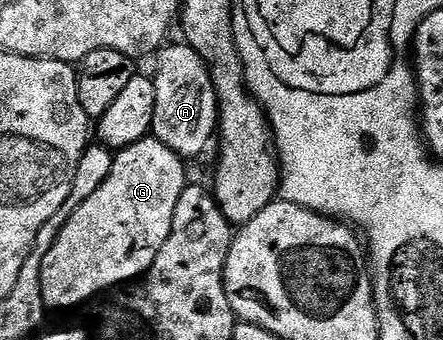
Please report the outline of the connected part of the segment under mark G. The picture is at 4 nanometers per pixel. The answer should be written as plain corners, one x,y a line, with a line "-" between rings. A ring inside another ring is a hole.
152,136
140,138
135,144
116,151
107,180
103,180
91,197
75,208
71,220
67,220
59,236
55,236
51,252
43,256
41,291
50,311
73,310
81,305
84,307
98,296
145,276
155,264
163,244
167,244
167,236
171,236
175,204
179,204
179,196
187,185
184,165
186,163
181,155

